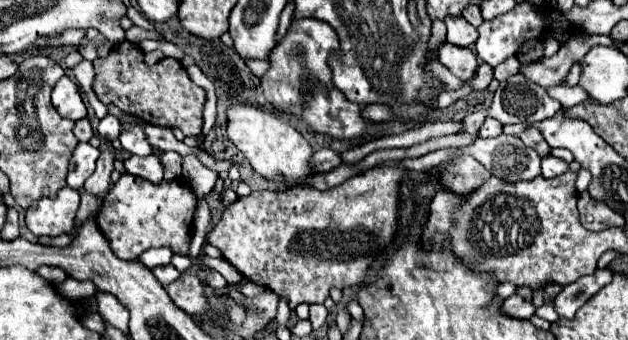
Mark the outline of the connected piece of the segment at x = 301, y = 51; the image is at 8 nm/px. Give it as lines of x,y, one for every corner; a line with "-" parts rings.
315,19
293,21
285,39
269,55
269,71
261,79
265,99
279,111
303,119
311,129
327,133
335,139
357,137
371,123
361,119
361,105
347,101
339,89
331,85
331,69
327,57
331,49
339,47
339,37
331,25

